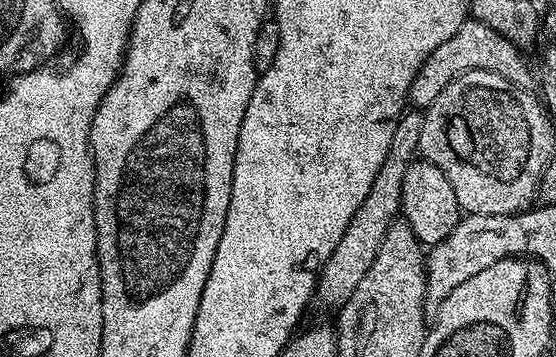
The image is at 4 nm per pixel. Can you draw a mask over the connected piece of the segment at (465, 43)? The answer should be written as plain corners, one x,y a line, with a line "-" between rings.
472,17
467,18
466,22
460,25
460,29
456,29
456,33
452,33
452,37
444,41
444,45
432,49
428,61
424,61
420,73
416,73
412,81
408,92
409,102
418,109
430,107
432,101
436,101
440,93
444,93
444,89
451,81
469,71
491,71
513,83
525,84
526,59
522,55
525,54
519,47
500,37
496,29
488,29
488,25

